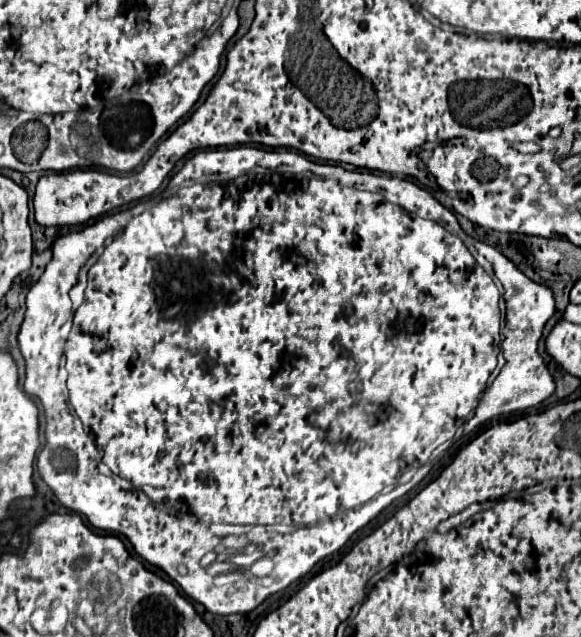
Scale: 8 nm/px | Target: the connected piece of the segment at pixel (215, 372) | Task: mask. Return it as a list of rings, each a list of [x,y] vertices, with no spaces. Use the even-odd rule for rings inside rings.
[[[241,145],[241,146],[240,146],[240,148],[233,148],[233,149],[217,149],[217,150],[216,150],[216,149],[209,149],[209,150],[201,150],[201,151],[198,151],[198,152],[199,152],[199,153],[196,153],[196,154],[195,154],[195,155],[194,155],[194,157],[192,157],[192,159],[188,159],[188,161],[185,161],[185,163],[184,163],[184,166],[183,166],[183,167],[182,167],[182,169],[181,169],[181,170],[180,170],[180,171],[179,171],[179,172],[178,172],[178,173],[176,173],[176,174],[175,174],[175,175],[174,175],[174,176],[173,176],[173,177],[171,177],[171,179],[170,179],[170,181],[169,181],[169,183],[168,183],[168,185],[167,185],[167,187],[166,187],[166,188],[165,188],[165,190],[164,190],[164,192],[163,192],[163,193],[162,193],[162,197],[161,197],[161,199],[160,199],[160,201],[158,201],[158,203],[156,203],[156,205],[152,205],[152,207],[150,207],[150,206],[144,206],[144,201],[145,201],[145,199],[144,199],[144,200],[141,200],[141,201],[139,201],[139,202],[140,202],[140,203],[138,203],[138,204],[136,204],[136,205],[133,205],[133,206],[132,206],[132,207],[129,207],[129,208],[126,208],[126,211],[118,211],[118,213],[114,213],[114,215],[108,215],[108,217],[102,217],[102,219],[98,219],[98,221],[96,221],[96,223],[94,223],[94,225],[88,225],[88,227],[86,227],[86,229],[82,229],[82,231],[78,231],[78,233],[68,233],[68,235],[64,235],[64,237],[60,237],[60,239],[56,239],[56,243],[54,243],[54,247],[52,247],[52,253],[54,253],[54,257],[52,257],[52,261],[50,261],[50,263],[48,263],[48,267],[46,267],[46,271],[44,271],[44,273],[42,273],[42,277],[40,277],[40,279],[38,279],[38,283],[34,283],[34,285],[32,285],[32,287],[30,287],[30,291],[28,291],[28,297],[26,297],[26,307],[28,307],[28,309],[26,309],[26,317],[24,317],[24,323],[22,323],[22,327],[20,327],[20,333],[18,333],[18,343],[20,343],[20,351],[22,351],[22,355],[24,355],[24,359],[26,359],[26,381],[24,381],[24,391],[26,391],[26,393],[28,393],[28,395],[36,395],[36,397],[38,397],[38,399],[40,399],[40,403],[42,403],[42,407],[44,407],[44,411],[46,411],[46,445],[44,445],[44,449],[42,449],[42,453],[40,453],[40,455],[38,455],[38,463],[36,463],[36,465],[38,465],[38,473],[40,473],[40,475],[42,475],[42,479],[44,479],[44,481],[46,481],[46,483],[48,483],[48,485],[50,485],[50,489],[52,489],[52,491],[54,491],[54,493],[56,493],[56,497],[58,497],[58,499],[60,499],[60,503],[62,503],[62,505],[64,505],[64,507],[68,507],[68,509],[72,509],[72,511],[74,511],[74,513],[78,513],[78,515],[82,515],[82,517],[84,517],[84,519],[86,519],[86,521],[88,521],[88,523],[90,523],[90,525],[94,525],[94,527],[96,527],[96,529],[102,529],[102,531],[110,531],[110,533],[122,533],[122,535],[126,535],[126,537],[128,537],[128,539],[130,539],[130,543],[132,543],[132,547],[134,547],[134,551],[136,551],[136,553],[138,553],[138,555],[140,555],[140,557],[142,557],[142,559],[143,559],[143,560],[146,560],[146,561],[148,561],[148,563],[150,563],[150,565],[154,565],[154,567],[158,567],[158,569],[162,569],[162,571],[164,571],[164,573],[166,573],[166,575],[168,575],[168,577],[170,577],[170,578],[171,578],[171,579],[172,579],[172,580],[173,580],[173,581],[176,581],[176,582],[178,582],[178,584],[179,584],[179,586],[180,586],[180,587],[181,587],[181,588],[182,588],[182,591],[183,591],[183,592],[184,592],[184,594],[185,594],[185,595],[186,595],[186,596],[187,596],[187,597],[189,597],[189,598],[190,598],[190,599],[194,599],[194,601],[198,601],[198,603],[202,603],[202,605],[204,605],[204,607],[206,607],[206,609],[208,609],[208,611],[210,611],[210,613],[216,613],[216,615],[232,615],[232,613],[248,613],[248,611],[252,611],[252,609],[254,609],[254,607],[258,607],[258,605],[260,605],[260,603],[262,603],[262,601],[264,601],[264,599],[266,599],[266,597],[268,597],[268,595],[272,595],[272,593],[276,593],[276,591],[280,591],[280,589],[284,589],[284,587],[288,587],[288,585],[290,585],[290,583],[292,583],[292,581],[296,581],[296,579],[298,579],[298,577],[302,577],[302,575],[306,575],[306,573],[308,573],[308,571],[310,571],[310,569],[312,569],[312,567],[314,567],[314,565],[316,565],[316,563],[318,563],[318,561],[320,561],[320,559],[324,559],[324,557],[326,557],[326,555],[330,555],[330,553],[334,553],[334,551],[338,551],[338,549],[340,549],[340,547],[342,547],[342,545],[344,545],[344,543],[346,543],[346,541],[348,541],[348,539],[350,539],[350,537],[352,537],[352,533],[354,533],[354,531],[358,531],[358,529],[360,529],[360,527],[364,527],[364,525],[366,525],[366,523],[368,523],[368,521],[372,521],[372,519],[374,519],[374,517],[376,517],[376,515],[378,515],[378,513],[380,513],[380,511],[382,511],[382,509],[384,509],[384,507],[386,507],[386,505],[390,505],[390,504],[391,504],[391,503],[392,503],[392,502],[393,502],[393,501],[394,501],[394,500],[396,500],[396,499],[397,499],[397,498],[399,498],[399,497],[401,497],[401,496],[403,496],[403,495],[405,495],[405,494],[406,494],[406,493],[407,493],[407,492],[408,492],[408,491],[410,491],[410,490],[411,490],[411,489],[412,489],[412,488],[413,488],[413,487],[415,487],[415,486],[416,486],[416,485],[417,485],[417,484],[419,484],[419,483],[420,483],[420,482],[421,482],[421,481],[422,481],[422,480],[423,480],[423,479],[424,479],[424,477],[425,477],[425,476],[426,476],[426,475],[427,475],[427,474],[428,474],[428,473],[429,473],[429,472],[430,472],[430,470],[431,470],[431,469],[432,469],[432,467],[433,467],[433,465],[434,465],[434,463],[435,463],[435,461],[433,461],[433,459],[432,459],[432,451],[434,451],[434,449],[436,449],[436,447],[438,447],[438,445],[442,445],[442,443],[444,443],[444,441],[448,441],[448,439],[452,439],[452,437],[454,437],[454,433],[456,433],[456,429],[458,429],[458,427],[460,427],[460,425],[462,425],[462,423],[464,423],[464,421],[466,421],[466,419],[468,419],[468,415],[470,415],[470,413],[472,413],[472,411],[474,411],[474,409],[476,409],[476,413],[474,413],[474,415],[472,415],[472,419],[470,419],[470,421],[468,421],[468,423],[465,423],[465,426],[464,426],[464,434],[467,434],[467,433],[469,433],[469,432],[471,432],[471,431],[472,431],[472,429],[474,429],[474,427],[476,427],[476,425],[480,425],[480,423],[484,423],[484,421],[488,421],[488,419],[492,419],[492,417],[498,417],[498,415],[504,415],[504,413],[510,413],[510,411],[520,411],[520,409],[528,409],[528,407],[534,407],[534,405],[538,405],[538,403],[542,403],[542,401],[546,401],[546,399],[548,399],[548,397],[550,397],[550,395],[552,395],[552,393],[554,393],[554,389],[556,389],[556,383],[554,383],[554,377],[552,377],[552,375],[550,375],[550,371],[548,371],[548,367],[546,367],[546,363],[544,363],[544,359],[542,359],[542,357],[540,357],[540,355],[538,355],[538,341],[540,341],[540,337],[542,337],[542,331],[544,331],[544,325],[546,325],[546,321],[548,321],[548,319],[550,319],[550,317],[552,317],[552,315],[554,315],[554,311],[556,311],[556,309],[554,309],[554,295],[552,295],[552,291],[550,291],[550,289],[548,289],[548,287],[546,287],[546,285],[538,285],[538,283],[534,283],[534,281],[532,281],[532,279],[528,279],[528,277],[526,277],[526,275],[524,275],[524,273],[522,273],[522,271],[520,271],[520,269],[518,269],[518,267],[516,267],[516,265],[514,265],[514,263],[512,263],[512,261],[510,261],[510,259],[506,259],[506,257],[504,257],[504,255],[502,255],[502,253],[500,253],[500,251],[496,251],[496,249],[494,249],[494,247],[490,247],[490,245],[486,245],[486,243],[482,243],[482,241],[476,241],[476,239],[472,239],[472,237],[468,237],[468,235],[466,235],[466,233],[464,233],[464,231],[462,231],[462,229],[460,229],[460,225],[458,225],[458,223],[456,223],[456,219],[454,219],[454,217],[452,217],[452,219],[450,219],[450,221],[448,221],[448,223],[446,223],[446,225],[444,225],[444,227],[442,227],[442,225],[436,225],[436,223],[438,223],[438,219],[436,219],[436,215],[434,215],[434,207],[440,207],[440,209],[444,209],[444,207],[442,207],[442,205],[440,205],[440,203],[438,203],[438,201],[436,201],[436,199],[434,199],[434,197],[430,197],[430,193],[428,193],[428,191],[424,191],[424,189],[422,189],[422,187],[418,187],[418,185],[414,185],[414,183],[410,183],[410,181],[402,181],[402,179],[400,179],[400,183],[398,183],[398,179],[396,179],[396,177],[376,177],[376,193],[374,193],[374,191],[358,191],[358,189],[352,189],[352,185],[354,185],[354,183],[352,183],[352,181],[354,181],[354,177],[350,177],[350,179],[348,179],[348,181],[350,181],[350,187],[344,187],[344,185],[346,185],[346,171],[344,171],[344,169],[342,169],[342,167],[338,167],[338,165],[326,165],[326,163],[314,163],[314,161],[310,161],[310,159],[308,159],[308,157],[304,157],[304,155],[300,155],[300,153],[294,153],[294,151],[289,151],[289,150],[288,150],[288,151],[285,151],[285,150],[286,150],[286,149],[282,149],[282,148],[280,148],[280,149],[277,149],[277,150],[276,150],[276,149],[275,149],[275,150],[264,150],[264,149],[260,149],[260,148],[258,148],[258,149],[257,149],[257,147],[256,147],[256,146],[251,146],[251,145],[249,145],[249,146],[248,146],[248,145],[246,145],[246,146],[244,146],[244,145]],[[298,163],[304,163],[304,167],[300,167],[300,169],[304,169],[304,171],[312,171],[312,173],[314,173],[314,175],[304,175],[304,173],[302,173],[302,175],[296,175],[296,173],[294,173],[294,167],[296,167],[296,165],[298,165]],[[207,177],[210,177],[210,179],[212,179],[212,181],[208,181],[208,183],[205,183],[205,179],[206,179],[206,178],[207,178]],[[400,201],[402,201],[402,207],[408,207],[408,211],[412,211],[412,213],[408,213],[408,211],[406,211],[406,209],[400,209],[400,205],[388,205],[388,203],[400,203]],[[420,209],[428,209],[428,213],[426,213],[426,219],[422,219],[422,217],[416,217],[416,215],[414,215],[414,213],[420,213]],[[108,237],[112,237],[112,243],[110,243],[110,245],[108,245],[108,247],[106,247],[106,249],[104,249],[104,248],[105,248],[105,247],[100,247],[100,245],[104,245],[104,243],[106,243],[106,239],[108,239]],[[474,259],[476,259],[476,261],[478,261],[478,263],[480,263],[480,265],[482,265],[482,267],[484,267],[484,269],[486,269],[486,271],[490,271],[490,273],[492,273],[492,275],[494,275],[494,277],[495,277],[495,279],[496,279],[496,285],[497,285],[497,286],[498,286],[498,287],[496,287],[496,285],[494,285],[494,281],[492,281],[492,277],[490,277],[490,275],[488,275],[488,273],[486,273],[486,271],[484,271],[484,269],[482,269],[482,267],[480,267],[480,271],[478,271],[478,265],[476,265],[476,261],[474,261]],[[60,327],[62,327],[62,329],[61,329],[61,331],[62,331],[62,334],[63,334],[63,337],[66,337],[66,338],[67,338],[67,337],[68,337],[68,335],[69,335],[69,333],[70,333],[70,337],[68,337],[68,341],[66,341],[66,357],[65,357],[65,355],[64,355],[64,346],[65,346],[65,344],[64,344],[64,341],[62,341],[62,337],[60,337]],[[490,373],[492,373],[492,374],[498,374],[498,377],[496,377],[496,379],[494,379],[494,383],[492,383],[492,385],[488,385],[488,389],[486,389],[486,383],[488,383],[488,377],[490,377]],[[114,473],[116,473],[116,475],[122,475],[122,477],[124,477],[124,479],[126,479],[126,481],[130,481],[130,483],[132,483],[132,485],[134,485],[134,487],[136,487],[136,489],[132,489],[132,487],[128,487],[128,485],[126,485],[126,483],[124,483],[124,479],[122,479],[122,477],[116,477],[116,475],[114,475]],[[366,501],[370,501],[370,507],[360,507],[360,509],[356,509],[356,507],[358,507],[358,505],[362,505],[362,503],[366,503]],[[224,523],[246,523],[246,525],[240,525],[240,535],[224,535],[224,537],[218,537],[218,535],[217,535],[217,536],[216,536],[216,535],[212,535],[212,534],[214,534],[214,533],[212,533],[212,531],[210,531],[210,527],[212,527],[212,525],[232,525],[232,524],[224,524]],[[258,549],[260,549],[260,558],[262,558],[262,557],[264,557],[264,556],[269,556],[269,557],[271,557],[271,558],[272,558],[272,559],[273,559],[273,561],[274,561],[274,564],[275,564],[275,566],[274,566],[274,571],[272,571],[272,574],[270,574],[270,575],[269,575],[269,576],[266,576],[266,577],[263,577],[263,578],[258,578],[258,577],[254,577],[254,578],[253,578],[253,579],[250,579],[250,580],[240,580],[240,578],[239,578],[239,577],[235,577],[235,569],[230,569],[230,568],[229,568],[229,567],[230,567],[230,566],[229,566],[229,565],[217,565],[217,563],[219,563],[219,562],[223,562],[223,561],[226,561],[226,562],[227,562],[227,560],[228,560],[228,557],[229,557],[229,556],[230,556],[230,555],[235,555],[235,554],[239,554],[239,553],[243,553],[243,554],[250,554],[250,553],[252,553],[252,552],[254,552],[254,551],[256,551],[256,550],[258,550]],[[215,550],[225,550],[225,559],[224,559],[224,560],[223,560],[223,559],[222,559],[222,558],[220,558],[220,557],[219,557],[219,555],[218,555],[218,556],[217,556],[217,554],[216,554],[216,553],[215,553],[215,552],[214,552],[214,551],[215,551]]]

